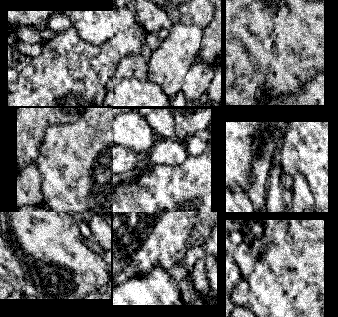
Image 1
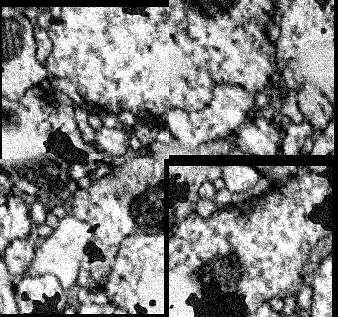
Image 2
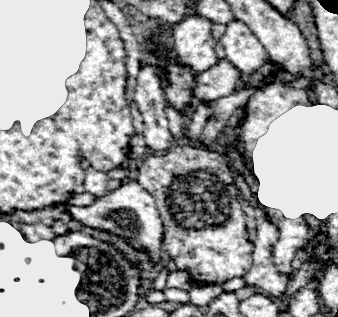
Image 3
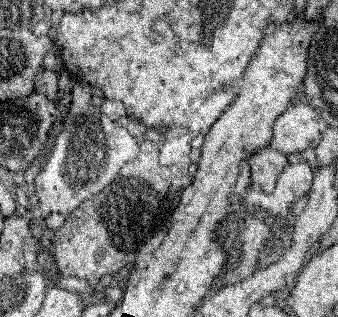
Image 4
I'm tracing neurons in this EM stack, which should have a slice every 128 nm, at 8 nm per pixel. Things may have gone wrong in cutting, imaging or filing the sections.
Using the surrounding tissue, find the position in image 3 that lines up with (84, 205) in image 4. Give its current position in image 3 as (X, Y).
(170, 247)

